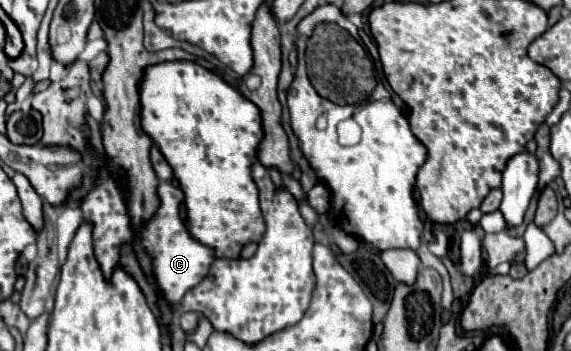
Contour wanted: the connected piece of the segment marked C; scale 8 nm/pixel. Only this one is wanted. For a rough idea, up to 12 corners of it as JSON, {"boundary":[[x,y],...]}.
{"boundary":[[159,185],[161,207],[139,233],[155,287],[177,309],[215,257],[179,217],[183,191]]}

